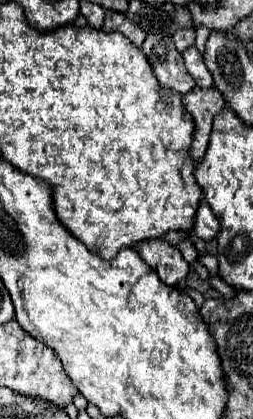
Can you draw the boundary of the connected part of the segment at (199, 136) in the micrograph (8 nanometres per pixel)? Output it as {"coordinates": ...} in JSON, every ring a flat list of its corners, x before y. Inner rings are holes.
{"coordinates":[[194,87,190,93,182,97,182,103,194,121,194,141,190,145,190,157,194,159,194,163,198,163,208,147,212,119,226,107,226,103,222,93,214,87,210,89]]}

